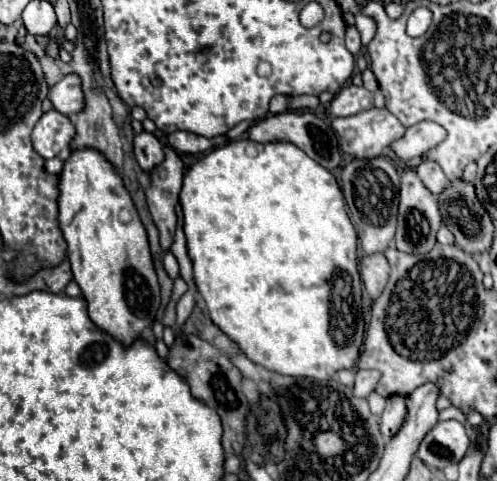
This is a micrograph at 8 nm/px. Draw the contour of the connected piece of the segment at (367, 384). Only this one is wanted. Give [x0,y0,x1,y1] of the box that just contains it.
[353,370,381,398]

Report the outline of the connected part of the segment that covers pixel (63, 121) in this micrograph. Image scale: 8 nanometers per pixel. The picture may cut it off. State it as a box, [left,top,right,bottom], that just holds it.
[31,110,73,158]

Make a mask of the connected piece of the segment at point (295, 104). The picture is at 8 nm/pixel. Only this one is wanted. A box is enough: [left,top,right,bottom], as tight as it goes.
[287,96,319,110]

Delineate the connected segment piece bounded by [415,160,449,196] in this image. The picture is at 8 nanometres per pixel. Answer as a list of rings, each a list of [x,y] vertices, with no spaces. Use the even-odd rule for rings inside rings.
[[[423,160],[415,172],[417,172],[419,180],[425,184],[425,188],[427,188],[431,194],[435,194],[435,196],[441,194],[441,192],[449,186],[449,180],[447,180],[447,176],[441,172],[441,166],[439,166],[439,164],[433,164],[433,162]]]

